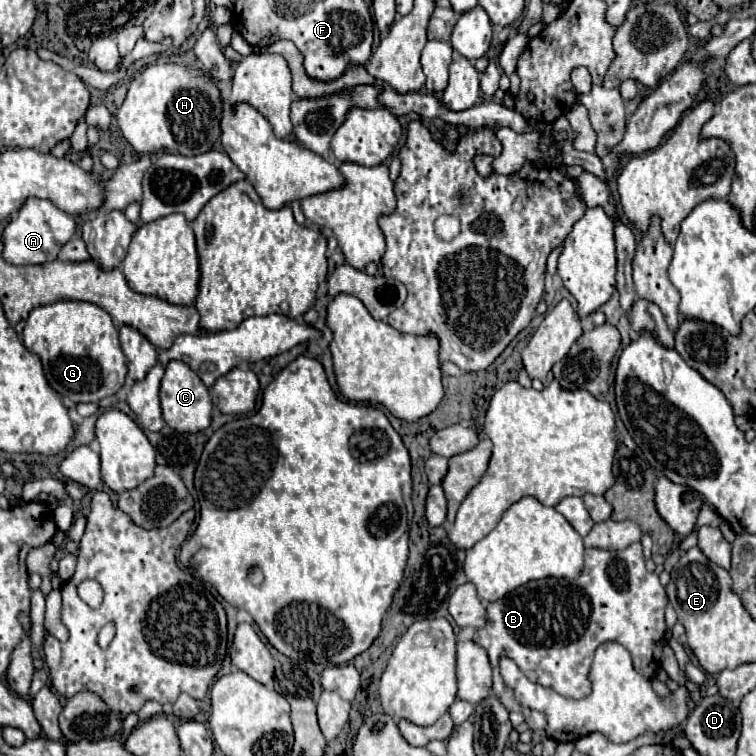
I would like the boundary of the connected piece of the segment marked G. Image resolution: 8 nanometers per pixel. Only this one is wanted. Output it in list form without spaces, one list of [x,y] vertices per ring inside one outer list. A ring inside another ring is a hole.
[[[56,301],[52,305],[40,305],[32,309],[30,317],[26,319],[26,327],[22,333],[22,341],[28,351],[36,353],[42,361],[44,375],[48,385],[62,397],[74,403],[94,403],[108,395],[114,395],[122,385],[128,371],[128,361],[122,353],[118,329],[114,327],[110,315],[88,301]]]

